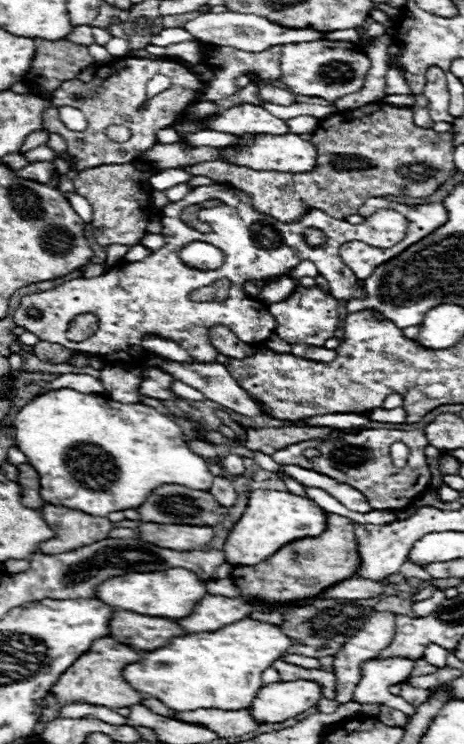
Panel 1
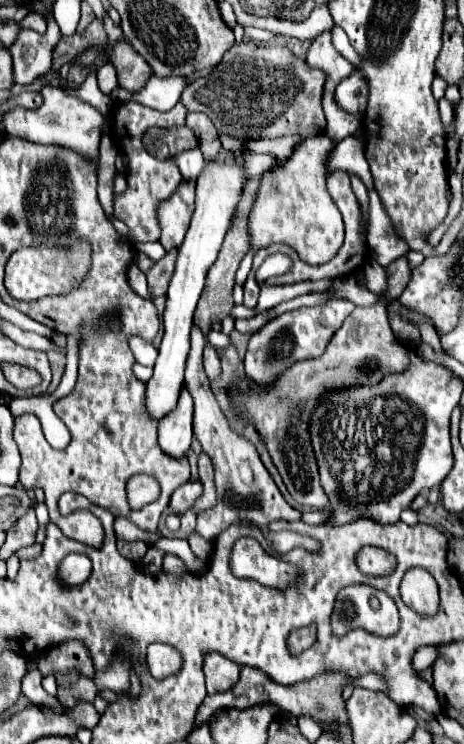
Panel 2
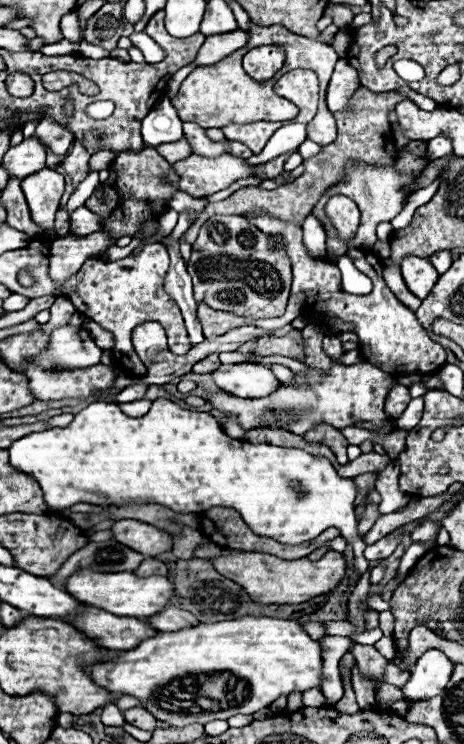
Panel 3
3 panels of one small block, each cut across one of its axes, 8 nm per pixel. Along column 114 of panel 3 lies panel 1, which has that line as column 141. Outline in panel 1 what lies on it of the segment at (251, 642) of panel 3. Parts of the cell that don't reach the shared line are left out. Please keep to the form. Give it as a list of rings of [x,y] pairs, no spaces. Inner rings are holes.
[[[244,618],[216,632],[176,636],[170,644],[144,652],[140,662],[128,664],[122,670],[122,676],[134,690],[160,700],[176,712],[198,708],[240,710],[250,706],[262,686],[262,672],[272,666],[288,646],[290,638],[274,624]]]

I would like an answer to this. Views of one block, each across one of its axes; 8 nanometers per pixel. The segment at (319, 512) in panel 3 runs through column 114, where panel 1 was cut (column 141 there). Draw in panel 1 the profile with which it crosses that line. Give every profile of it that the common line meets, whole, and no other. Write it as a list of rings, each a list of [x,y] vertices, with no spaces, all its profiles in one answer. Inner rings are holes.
[[[60,388],[26,404],[16,414],[14,428],[16,446],[26,454],[28,464],[40,474],[42,500],[90,516],[104,518],[110,512],[138,508],[146,502],[146,496],[162,484],[182,484],[186,488],[208,492],[214,480],[206,460],[196,456],[184,442],[180,426],[144,404],[120,404],[108,396],[80,394],[72,388]],[[56,478],[74,484],[74,496],[56,498],[52,486]]]

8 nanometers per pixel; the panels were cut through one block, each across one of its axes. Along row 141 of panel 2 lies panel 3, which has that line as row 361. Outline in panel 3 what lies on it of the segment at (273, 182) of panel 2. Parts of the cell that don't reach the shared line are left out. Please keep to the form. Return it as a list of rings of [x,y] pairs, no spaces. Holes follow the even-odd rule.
[[[306,324],[302,330],[308,364],[312,370],[306,374],[296,374],[296,386],[284,388],[280,386],[272,396],[266,398],[238,398],[226,392],[218,392],[210,396],[210,402],[214,408],[238,416],[238,422],[242,428],[258,428],[258,426],[270,426],[270,428],[288,428],[290,432],[296,432],[304,436],[312,426],[326,422],[338,430],[346,426],[354,426],[356,422],[374,422],[374,424],[386,424],[388,417],[384,416],[384,400],[388,394],[388,388],[396,382],[392,374],[382,372],[378,366],[370,362],[358,362],[352,366],[336,364],[328,360],[328,356],[322,352],[322,338],[324,334],[316,324]]]

